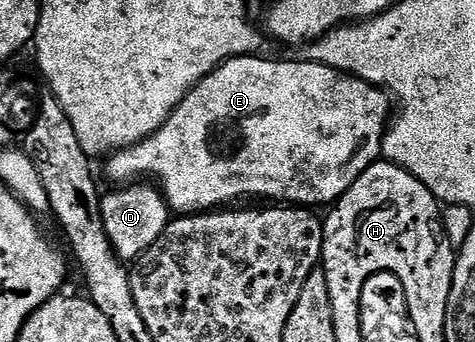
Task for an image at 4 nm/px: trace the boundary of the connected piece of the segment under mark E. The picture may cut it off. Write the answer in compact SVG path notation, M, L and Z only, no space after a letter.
M259 54L233 56L224 64L220 64L176 106L170 118L152 136L131 148L120 148L118 152L112 152L106 161L106 164L108 163L107 176L112 180L112 185L126 186L136 183L140 178L150 178L161 189L163 196L167 199L168 208L175 214L203 214L208 210L230 205L227 204L230 200L243 200L246 196L264 196L267 199L264 201L282 202L287 206L316 206L315 204L331 206L336 200L341 199L349 190L349 186L357 182L359 175L370 164L380 159L383 151L383 138L387 135L389 127L389 113L393 108L388 93L376 84L370 84L361 78L352 76L350 72L342 72L321 63L301 62L298 64L284 58L262 60L261 57L262 55Z

